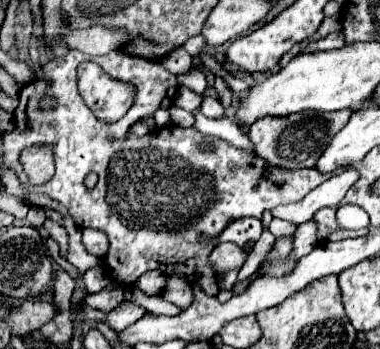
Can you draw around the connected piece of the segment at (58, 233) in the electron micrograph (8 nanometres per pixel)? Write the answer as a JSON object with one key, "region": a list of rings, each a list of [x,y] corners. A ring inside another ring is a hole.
{"region":[[[47,219],[47,221],[43,223],[43,227],[45,227],[45,231],[59,243],[59,253],[61,253],[61,257],[65,259],[65,257],[67,257],[67,249],[69,249],[67,231],[65,231],[61,225],[57,225],[55,221],[51,221],[51,219]]]}

